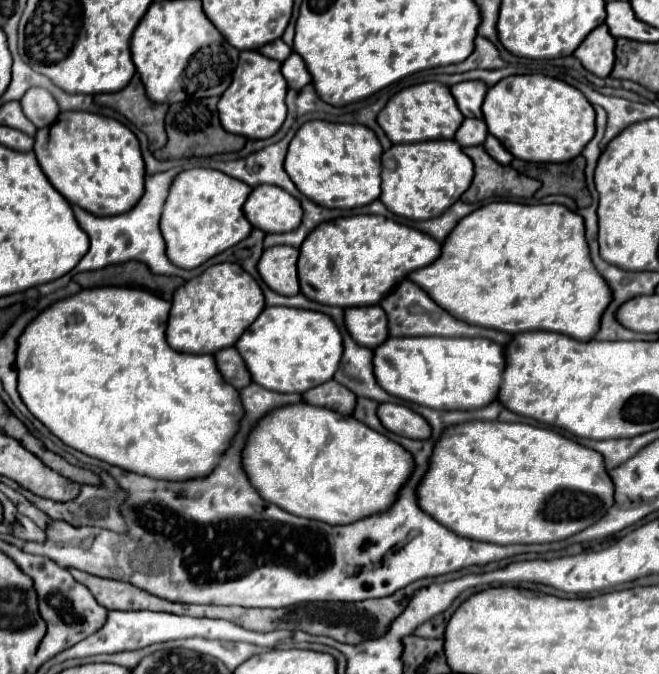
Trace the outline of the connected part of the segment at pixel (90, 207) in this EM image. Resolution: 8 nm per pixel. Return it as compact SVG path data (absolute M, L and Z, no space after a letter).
M62 112L58 120L44 130L36 132L34 154L50 184L70 202L94 216L116 216L124 214L142 198L144 194L144 160L140 152L138 138L124 124L112 118L104 118L90 112Z

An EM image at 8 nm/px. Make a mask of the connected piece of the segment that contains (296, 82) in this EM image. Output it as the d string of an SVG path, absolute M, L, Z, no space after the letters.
M292 52L282 62L282 74L284 74L286 82L288 82L288 88L292 88L292 90L302 90L310 82L308 68L306 68L304 60L296 52Z

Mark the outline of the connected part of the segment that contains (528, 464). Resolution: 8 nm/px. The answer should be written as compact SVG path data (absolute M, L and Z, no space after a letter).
M464 422L460 426L448 428L442 438L436 442L434 452L432 452L432 466L426 474L426 478L418 486L418 504L424 508L432 518L436 518L442 526L448 530L472 538L472 540L482 540L482 542L492 542L492 544L548 544L548 542L560 542L566 540L580 530L586 530L588 526L596 524L614 504L614 482L604 470L604 458L596 454L596 450L590 450L570 438L560 436L554 430L548 428L534 428L530 424L512 424L512 422Z

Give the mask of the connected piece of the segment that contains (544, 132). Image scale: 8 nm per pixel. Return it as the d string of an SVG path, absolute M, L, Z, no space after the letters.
M508 76L492 86L482 104L488 132L516 158L526 162L568 162L594 136L594 108L584 94L550 76Z

